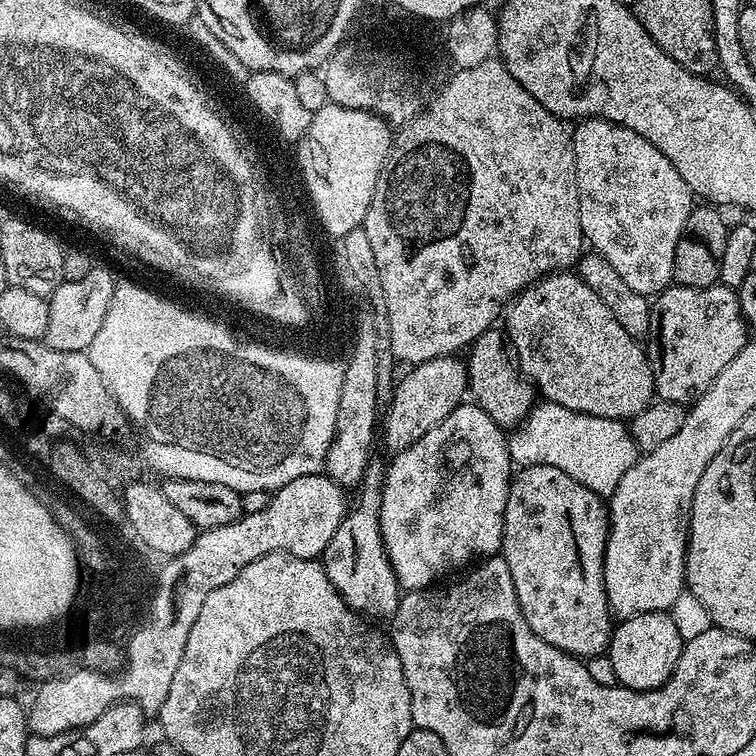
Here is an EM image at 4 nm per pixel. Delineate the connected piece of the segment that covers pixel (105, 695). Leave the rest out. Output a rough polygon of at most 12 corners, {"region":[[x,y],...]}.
{"region":[[326,474],[165,559],[119,671],[41,683],[53,736],[135,702],[155,717],[202,602],[271,552],[323,557],[350,511]]}

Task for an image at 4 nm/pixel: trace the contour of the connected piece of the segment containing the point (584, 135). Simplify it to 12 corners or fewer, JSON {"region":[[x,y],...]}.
{"region":[[636,131],[571,137],[584,239],[649,298],[694,207]]}

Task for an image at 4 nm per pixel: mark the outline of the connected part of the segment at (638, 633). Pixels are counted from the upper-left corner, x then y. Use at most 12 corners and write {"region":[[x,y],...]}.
{"region":[[668,612],[619,621],[606,654],[619,687],[674,674],[684,640]]}

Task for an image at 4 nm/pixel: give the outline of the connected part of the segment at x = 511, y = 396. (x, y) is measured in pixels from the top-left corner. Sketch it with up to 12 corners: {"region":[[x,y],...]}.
{"region":[[494,326],[466,356],[473,401],[512,430],[536,390]]}

